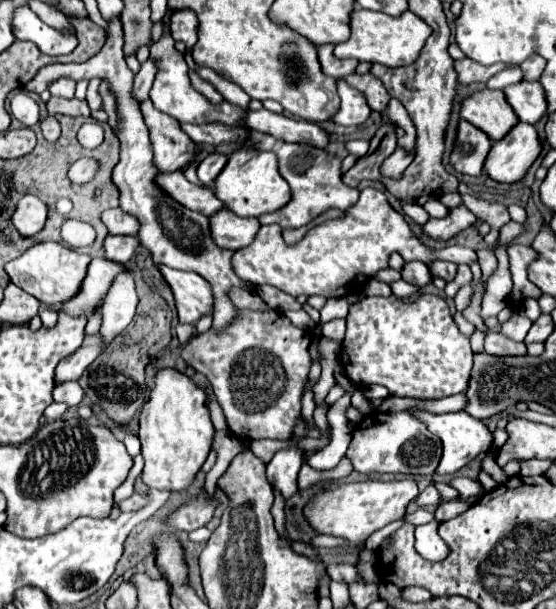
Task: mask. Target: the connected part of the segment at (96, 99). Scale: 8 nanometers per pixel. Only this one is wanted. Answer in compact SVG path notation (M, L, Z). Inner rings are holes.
M93 78L89 80L86 92L86 102L88 102L91 111L96 111L102 108L102 98L98 91L99 85L100 79Z

